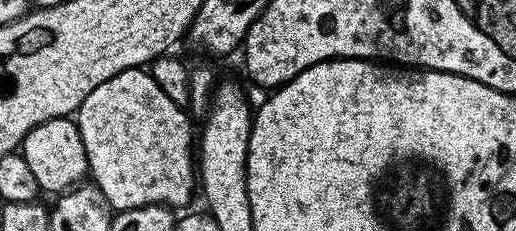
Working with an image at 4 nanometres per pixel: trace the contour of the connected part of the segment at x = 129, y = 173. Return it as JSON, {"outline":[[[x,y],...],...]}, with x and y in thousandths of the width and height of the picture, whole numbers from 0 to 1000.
{"outline":[[[279,299],[233,307],[221,333],[213,333],[213,351],[198,351],[198,368],[190,368],[190,385],[182,385],[182,403],[174,403],[174,420],[167,420],[167,437],[159,437],[153,481],[145,485],[143,528],[159,576],[159,628],[167,628],[174,775],[227,918],[302,883],[347,905],[345,896],[357,896],[370,870],[372,823],[378,831],[384,810],[384,740],[376,719],[376,576],[372,593],[372,532],[364,519],[362,494],[366,498],[366,485],[359,468],[337,455],[337,437],[329,437],[329,420],[322,420],[322,403],[314,403],[314,385],[306,385],[306,351],[298,351],[293,320]]]}

